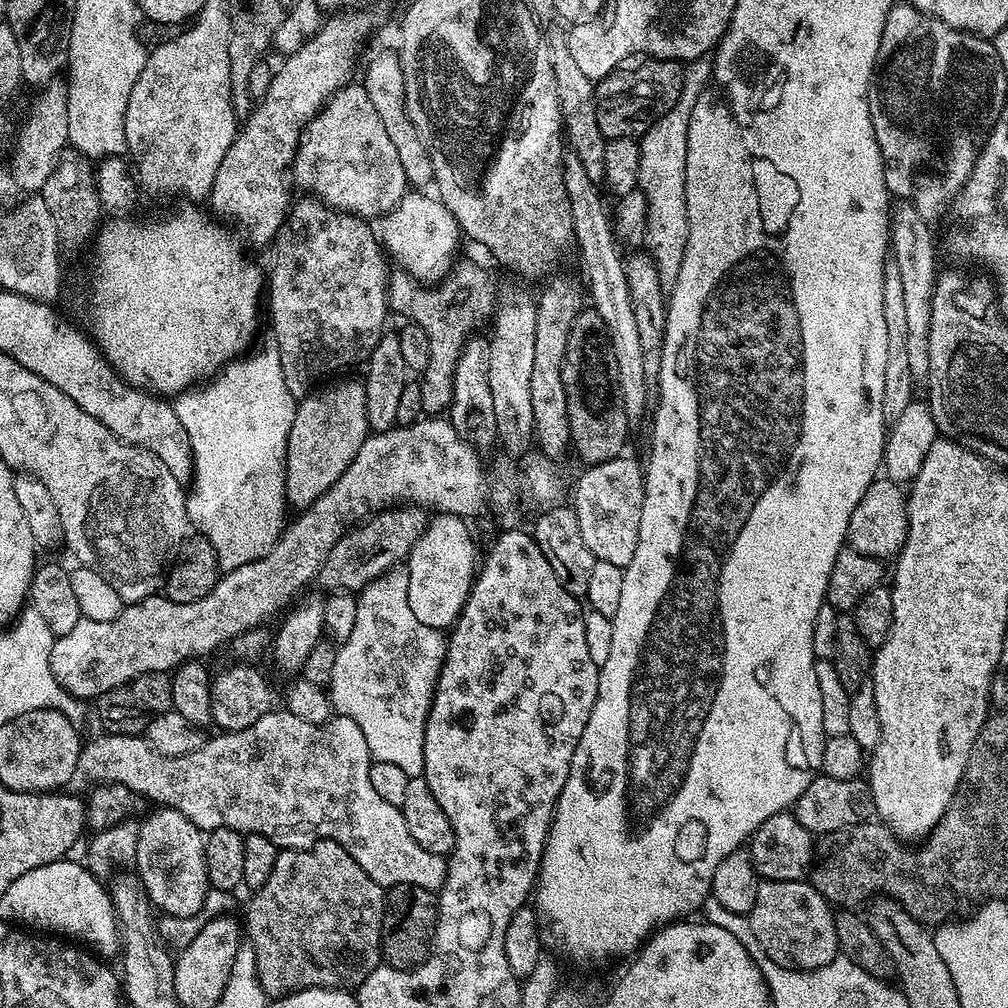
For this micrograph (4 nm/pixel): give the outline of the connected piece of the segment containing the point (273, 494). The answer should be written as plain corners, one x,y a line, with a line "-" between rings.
267,340
258,350
251,352
225,364
203,384
179,393
172,404
178,422
187,434
193,458
192,490
189,489
185,497
185,515
219,555
226,558
237,556
234,559
242,565
264,557
283,532
282,516
288,511
284,460
288,427
294,420
298,403
286,388
276,343

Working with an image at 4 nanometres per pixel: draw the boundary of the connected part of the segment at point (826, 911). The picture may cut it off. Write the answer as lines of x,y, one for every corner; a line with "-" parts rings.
761,879
758,894
750,913
754,934
760,937
760,945
782,966
800,970
814,970
830,963
841,951
839,938
835,932
835,915
822,893
807,879
766,880

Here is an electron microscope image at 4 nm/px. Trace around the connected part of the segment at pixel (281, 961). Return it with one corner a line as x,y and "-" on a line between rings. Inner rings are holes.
317,840
316,844
306,849
286,848
276,853
274,868
270,870
270,876
261,888
251,893
252,901
248,904
248,924
246,920
246,940
254,950
254,962
258,970
258,982
262,986
265,997
279,998
288,996
291,992
300,992
304,988
339,988
341,990
359,989
360,983
370,975
375,968
381,967
382,949
380,947
380,935
382,934
382,918
384,917
385,889
338,842
333,840

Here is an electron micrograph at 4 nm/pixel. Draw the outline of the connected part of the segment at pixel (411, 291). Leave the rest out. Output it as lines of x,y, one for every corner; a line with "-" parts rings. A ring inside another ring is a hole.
460,259
436,285
425,286
403,270
389,275
387,301
389,307
414,322
427,335
428,356
420,378
424,412
443,413
452,402
453,374
457,359
473,332
486,317
489,319
497,307
500,296
495,276
472,260

